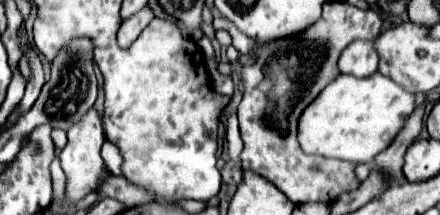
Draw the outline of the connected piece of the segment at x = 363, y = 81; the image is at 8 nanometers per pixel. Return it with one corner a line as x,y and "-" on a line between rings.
380,72
368,78
340,74
300,114
298,142
304,154
318,154
354,164
372,164
374,158
392,144
406,116
410,116
414,108
414,96

